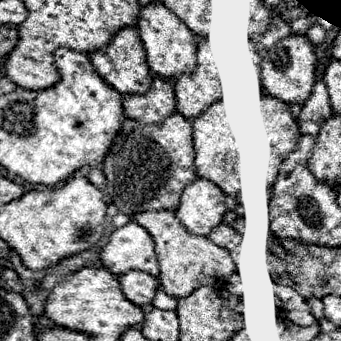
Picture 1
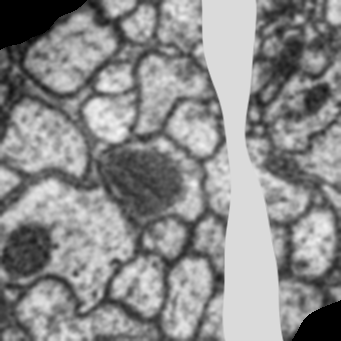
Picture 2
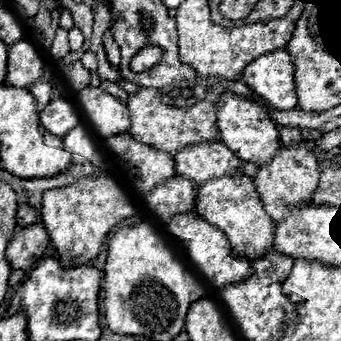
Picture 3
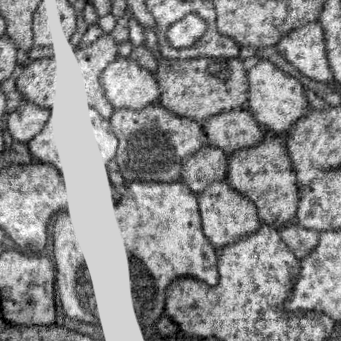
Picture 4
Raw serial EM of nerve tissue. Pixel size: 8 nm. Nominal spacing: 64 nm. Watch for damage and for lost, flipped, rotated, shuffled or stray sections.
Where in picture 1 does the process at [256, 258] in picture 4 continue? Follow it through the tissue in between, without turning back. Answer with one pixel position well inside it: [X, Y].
[64, 6]

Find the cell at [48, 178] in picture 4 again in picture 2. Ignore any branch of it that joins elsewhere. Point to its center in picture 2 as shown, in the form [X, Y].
[39, 138]

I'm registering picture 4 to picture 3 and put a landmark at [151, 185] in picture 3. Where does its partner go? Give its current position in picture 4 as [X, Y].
[191, 161]

